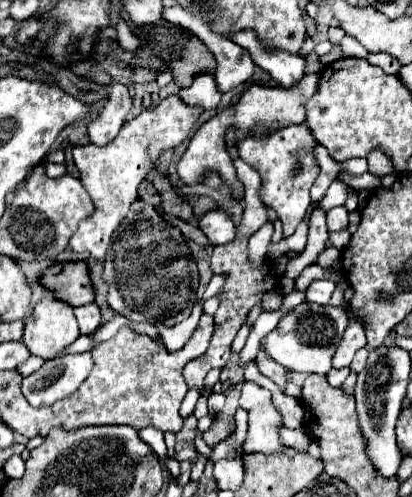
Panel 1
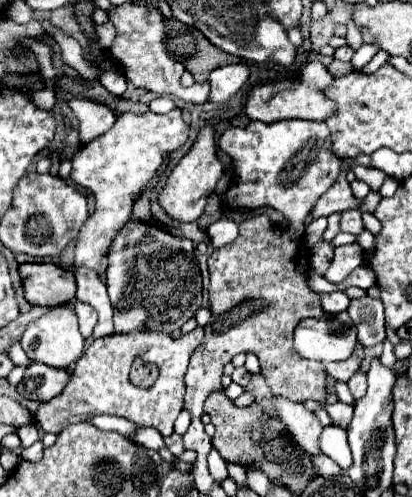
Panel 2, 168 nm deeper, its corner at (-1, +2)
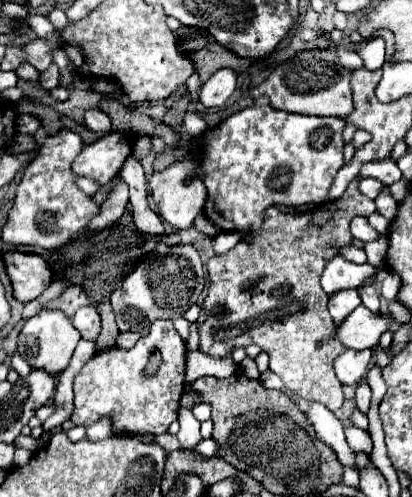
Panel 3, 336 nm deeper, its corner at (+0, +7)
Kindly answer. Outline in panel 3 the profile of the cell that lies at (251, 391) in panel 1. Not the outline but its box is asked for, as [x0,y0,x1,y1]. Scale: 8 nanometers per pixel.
[304,402,356,466]

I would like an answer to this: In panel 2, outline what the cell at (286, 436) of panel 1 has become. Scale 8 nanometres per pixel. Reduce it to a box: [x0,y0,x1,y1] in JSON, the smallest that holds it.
[315,455,343,477]

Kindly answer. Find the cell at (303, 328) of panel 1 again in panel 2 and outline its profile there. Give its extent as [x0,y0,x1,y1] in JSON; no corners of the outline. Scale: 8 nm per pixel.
[295,311,357,361]

